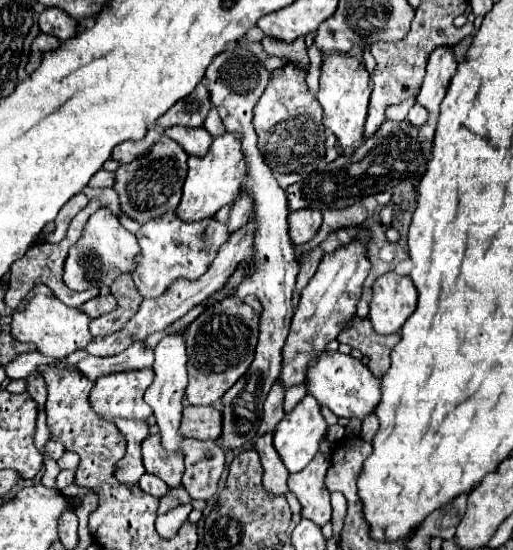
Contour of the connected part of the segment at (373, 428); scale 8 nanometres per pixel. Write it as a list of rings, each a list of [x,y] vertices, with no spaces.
[[[369,414],[369,416],[363,420],[363,424],[361,424],[361,436],[363,436],[367,442],[371,442],[373,436],[375,436],[375,432],[377,432],[377,428],[379,428],[377,416],[375,416],[375,414]]]

